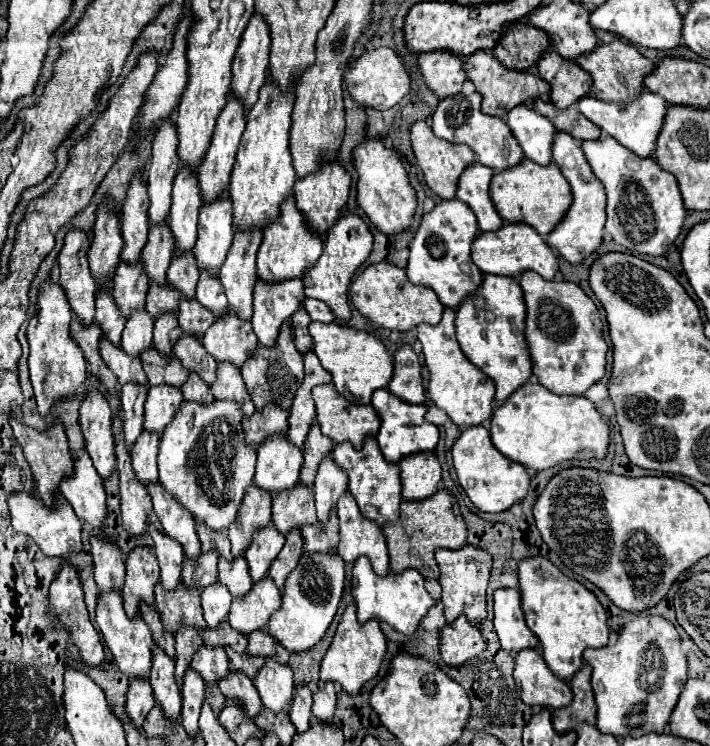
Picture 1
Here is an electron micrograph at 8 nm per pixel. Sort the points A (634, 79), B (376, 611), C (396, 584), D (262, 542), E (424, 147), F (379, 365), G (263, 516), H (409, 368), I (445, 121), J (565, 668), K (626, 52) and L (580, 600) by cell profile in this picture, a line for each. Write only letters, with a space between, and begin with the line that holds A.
A K
B C
D
E
F
G
H
I
J L

